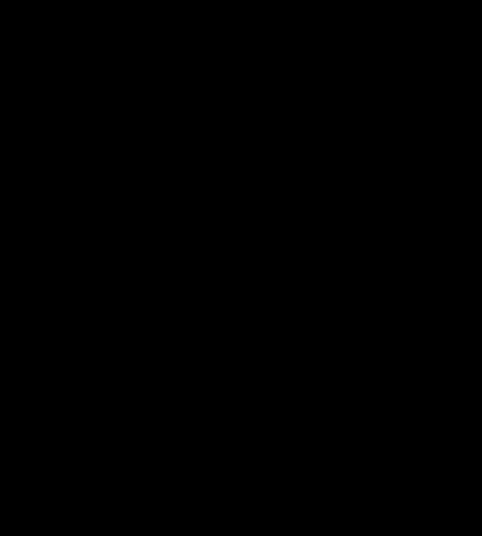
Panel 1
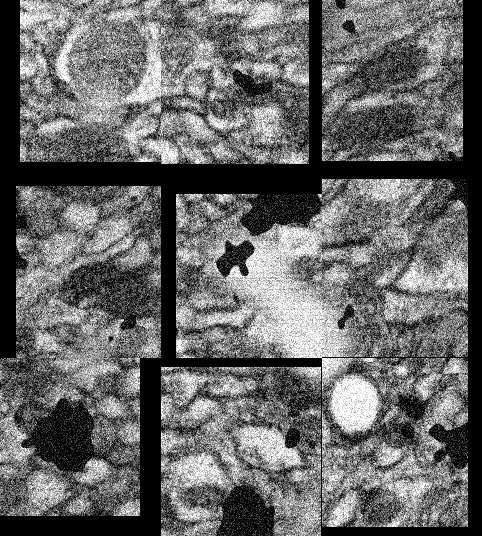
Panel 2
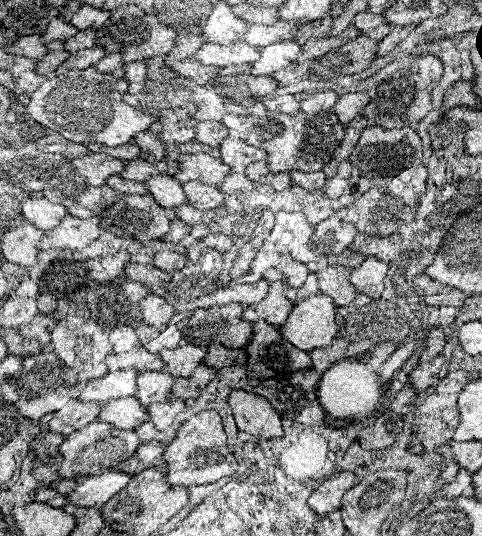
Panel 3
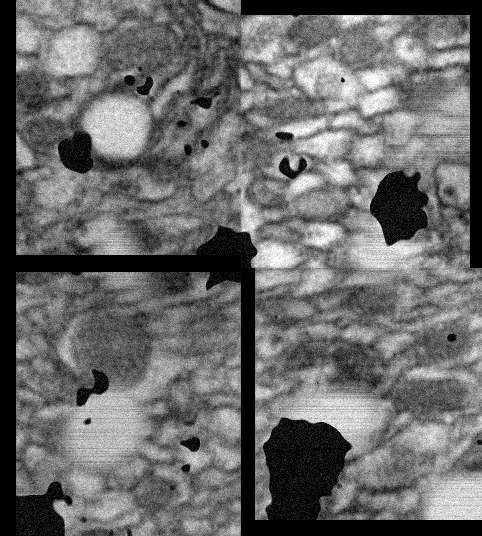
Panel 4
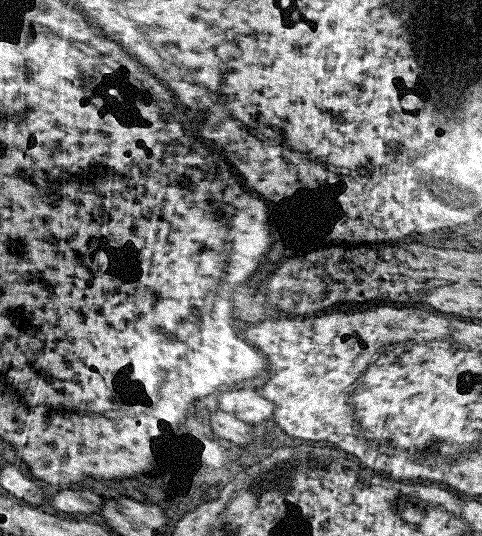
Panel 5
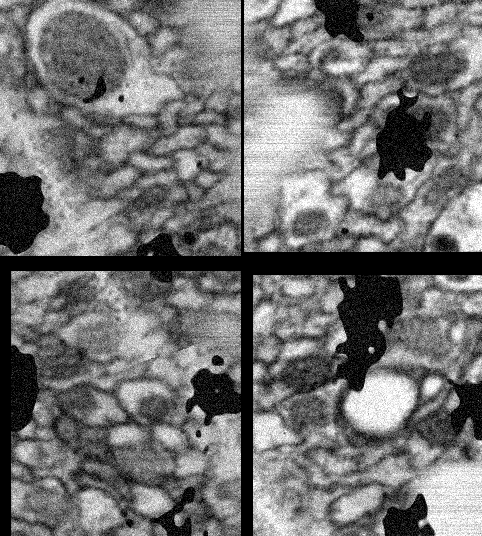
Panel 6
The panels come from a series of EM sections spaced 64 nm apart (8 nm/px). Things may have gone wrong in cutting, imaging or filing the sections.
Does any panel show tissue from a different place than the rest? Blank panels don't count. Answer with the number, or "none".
5

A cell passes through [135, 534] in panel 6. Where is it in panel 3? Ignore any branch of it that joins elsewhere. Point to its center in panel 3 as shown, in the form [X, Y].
[91, 525]

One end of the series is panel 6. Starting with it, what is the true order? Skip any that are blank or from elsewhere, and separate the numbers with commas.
6, 2, 4, 3

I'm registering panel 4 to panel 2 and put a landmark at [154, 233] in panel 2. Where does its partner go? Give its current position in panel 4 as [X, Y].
[160, 513]

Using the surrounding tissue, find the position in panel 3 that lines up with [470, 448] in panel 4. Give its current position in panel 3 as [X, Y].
[454, 195]

